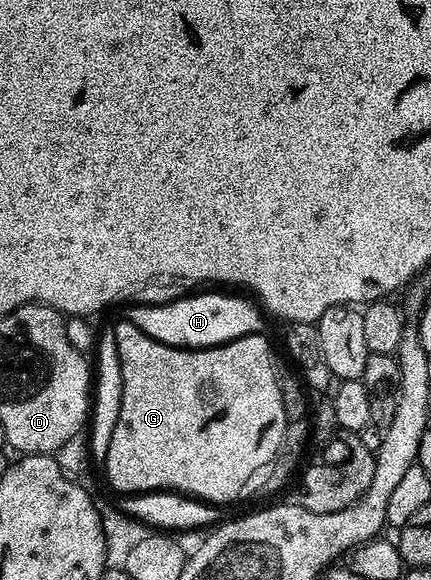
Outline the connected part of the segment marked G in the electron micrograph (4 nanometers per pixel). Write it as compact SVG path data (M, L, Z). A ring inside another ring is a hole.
M120 318L119 324L113 327L116 337L117 357L120 358L121 377L123 378L123 392L121 393L121 411L117 418L116 428L113 430L105 468L107 479L122 493L144 492L178 492L209 504L224 505L230 499L235 499L243 491L243 486L260 472L271 466L275 455L279 452L282 435L287 425L287 414L281 397L281 389L277 381L277 364L271 356L271 343L266 334L252 334L234 340L232 343L221 344L218 347L200 347L188 349L186 347L171 347L169 344L158 343L153 337L147 336L126 318Z

